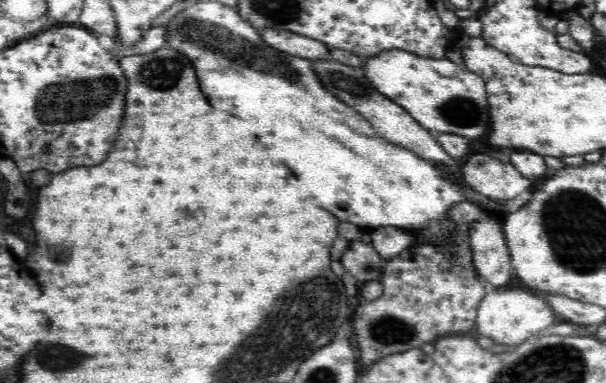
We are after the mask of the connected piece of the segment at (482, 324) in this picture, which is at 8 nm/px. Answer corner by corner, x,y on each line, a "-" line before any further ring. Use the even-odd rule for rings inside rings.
488,287
475,315
475,332
481,332
483,336
493,338
499,344
513,344
513,346
520,346
521,343
527,341
531,334
536,336
535,334
539,330
552,327
557,322
555,311
545,297
533,294
530,290
525,291
517,288
495,289
495,287

